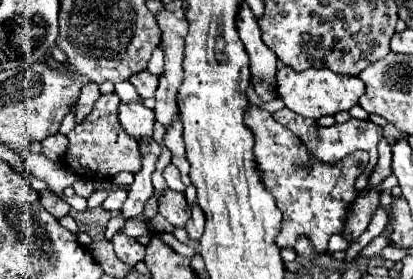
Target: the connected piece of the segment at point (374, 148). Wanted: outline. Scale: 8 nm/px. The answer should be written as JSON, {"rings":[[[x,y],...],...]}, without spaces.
{"rings":[[[284,108],[284,110],[276,112],[276,114],[274,114],[274,120],[280,122],[280,124],[282,124],[284,128],[288,128],[290,132],[294,132],[294,134],[302,140],[302,144],[308,148],[308,152],[310,152],[316,160],[320,160],[320,162],[324,162],[324,164],[336,164],[336,162],[340,162],[342,158],[346,158],[348,154],[352,154],[352,152],[356,152],[356,150],[366,150],[366,152],[370,154],[370,162],[368,162],[366,170],[356,178],[356,190],[364,190],[364,188],[368,186],[370,174],[372,174],[372,170],[374,170],[374,166],[376,166],[376,160],[378,160],[378,142],[380,142],[382,136],[384,136],[382,126],[378,126],[378,124],[374,124],[374,122],[370,122],[370,120],[352,118],[352,120],[348,120],[348,122],[344,122],[344,124],[334,124],[334,126],[328,126],[328,128],[320,128],[320,126],[316,124],[316,120],[310,120],[310,118],[306,118],[306,116],[294,114],[290,108]]]}

